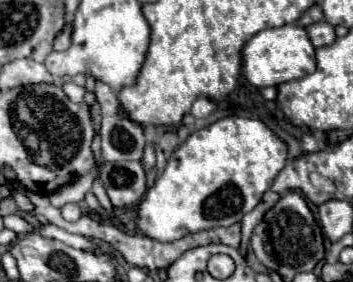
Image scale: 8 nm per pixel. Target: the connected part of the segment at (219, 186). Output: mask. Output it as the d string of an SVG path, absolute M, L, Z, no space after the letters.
M241 116L221 118L193 132L187 138L187 142L173 152L163 174L155 180L153 188L147 190L145 198L139 204L137 226L149 238L171 242L191 232L217 228L217 226L231 226L235 222L241 222L241 218L247 212L251 212L259 204L261 196L271 188L275 176L285 166L285 160L287 160L287 144L265 122L255 118L241 118Z

